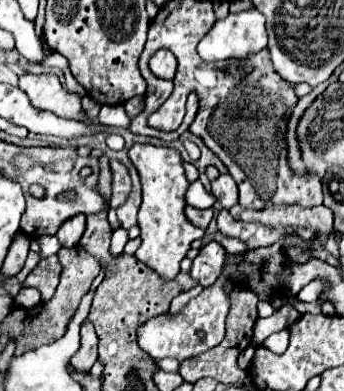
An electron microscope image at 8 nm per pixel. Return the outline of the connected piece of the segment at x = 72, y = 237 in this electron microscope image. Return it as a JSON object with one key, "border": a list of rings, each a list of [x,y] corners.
{"border":[[[85,215],[69,217],[65,223],[61,223],[57,231],[57,239],[63,247],[75,247],[85,231]]]}

